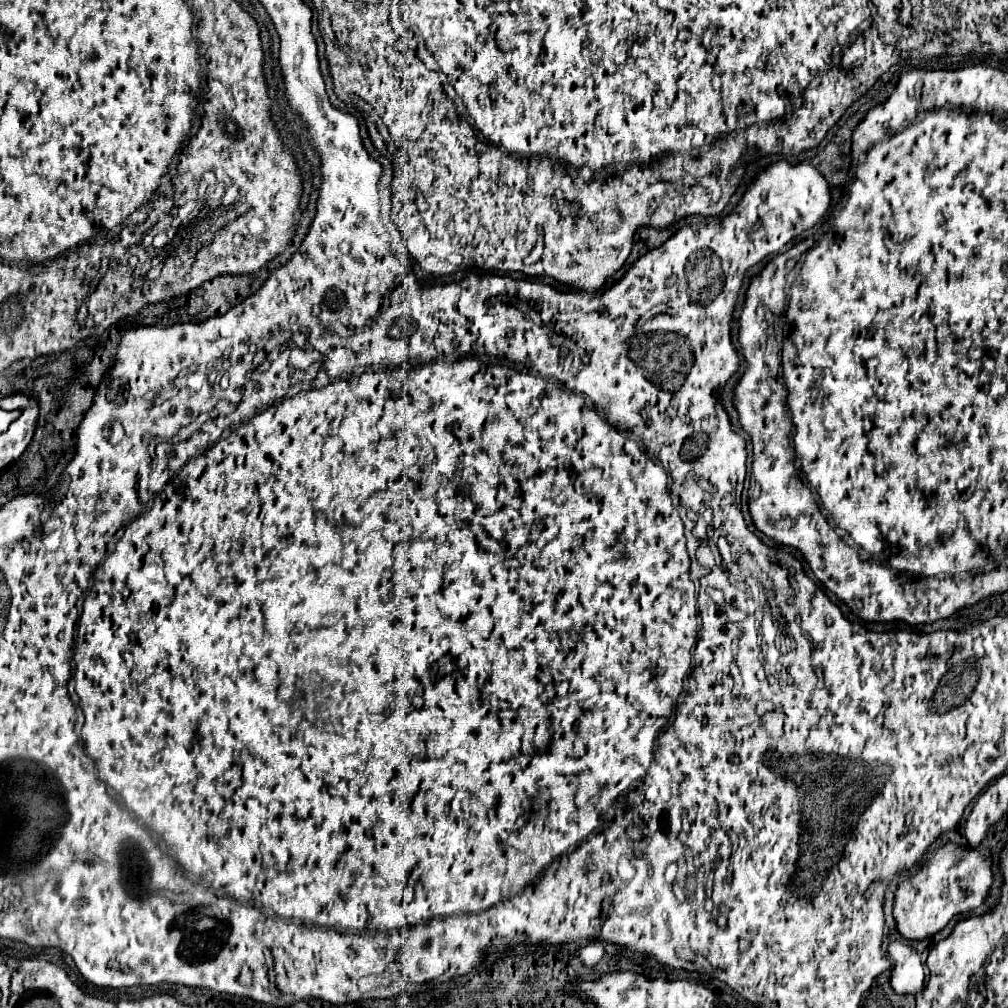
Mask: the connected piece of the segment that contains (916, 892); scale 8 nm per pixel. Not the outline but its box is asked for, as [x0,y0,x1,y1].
[893,843,991,939]

